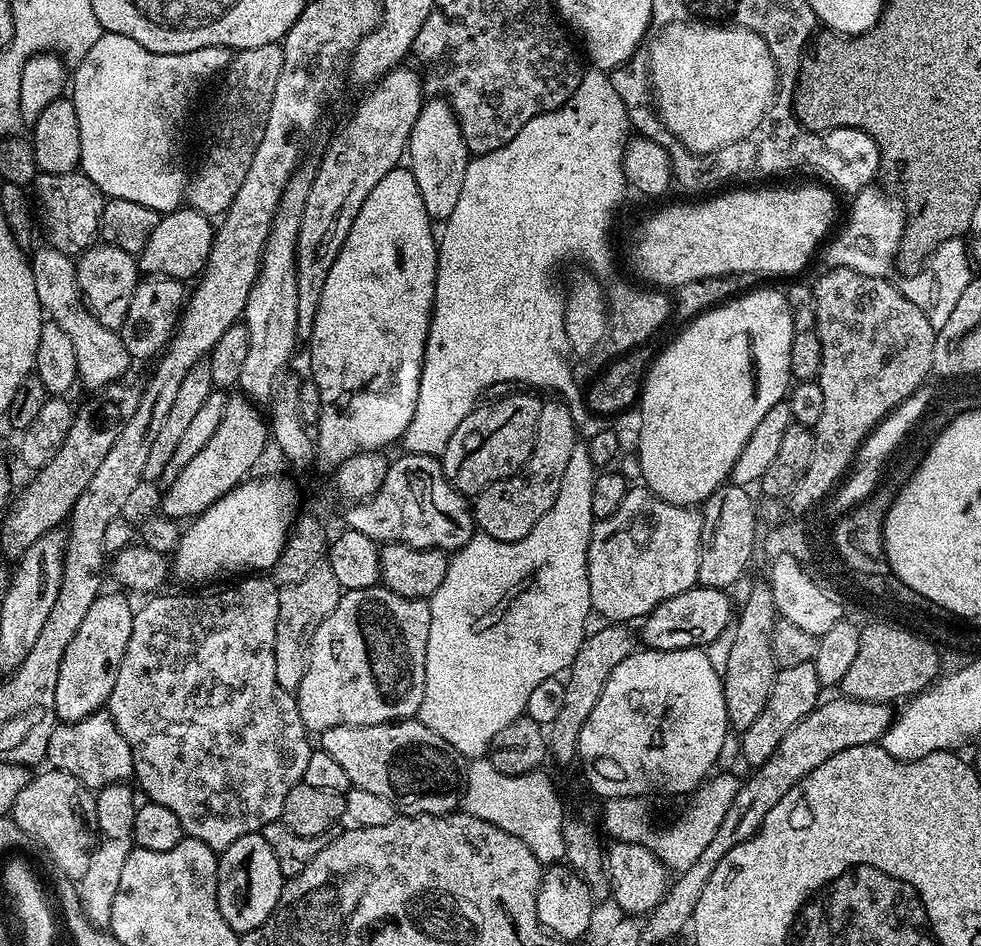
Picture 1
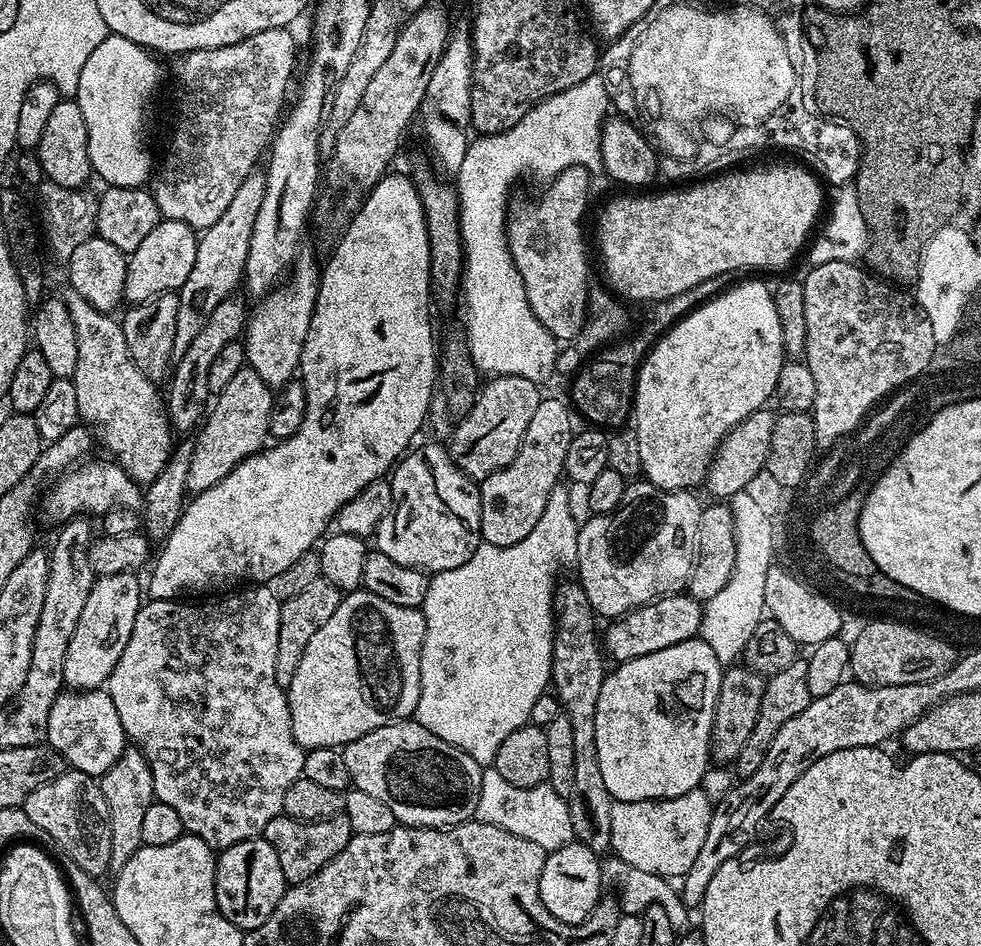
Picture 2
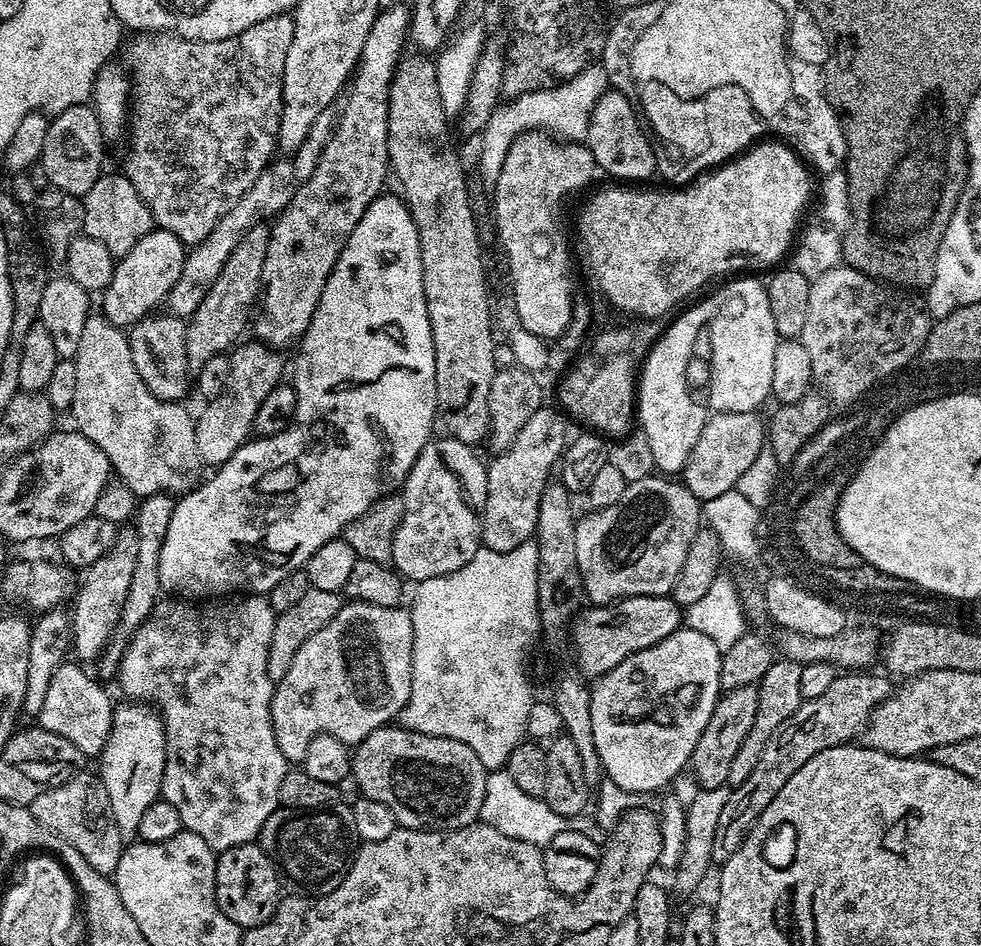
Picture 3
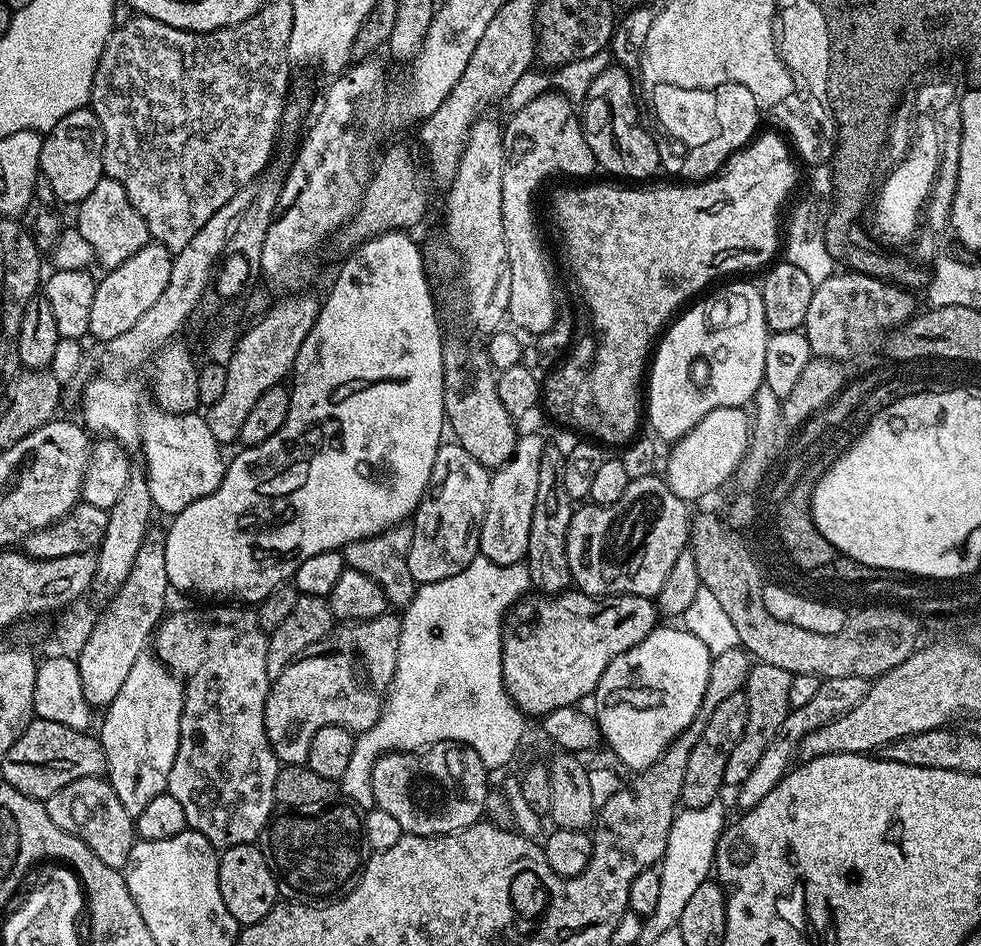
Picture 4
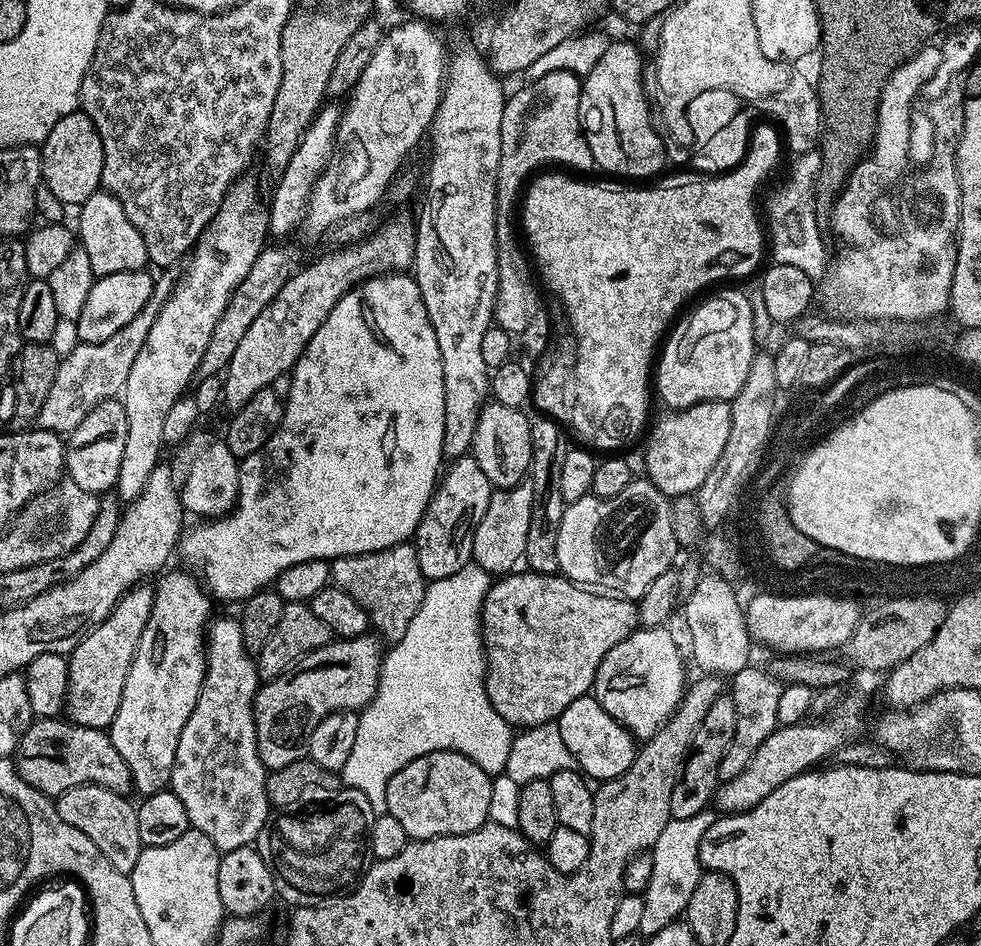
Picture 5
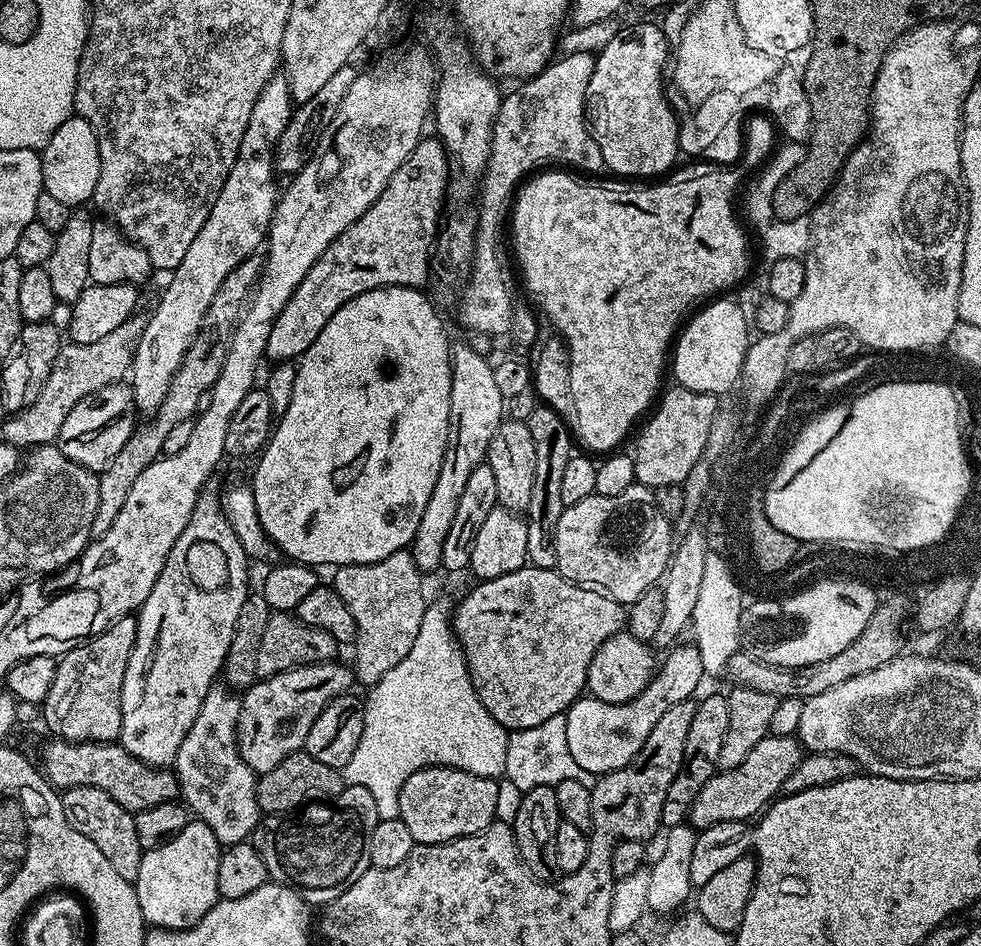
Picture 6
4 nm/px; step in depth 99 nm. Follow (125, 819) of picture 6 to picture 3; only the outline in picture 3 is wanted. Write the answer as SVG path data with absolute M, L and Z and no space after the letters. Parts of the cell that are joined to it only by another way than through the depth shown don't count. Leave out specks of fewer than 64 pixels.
M82 770L74 778L62 782L62 786L54 786L54 790L46 790L34 798L30 811L35 820L46 826L60 840L70 842L94 870L104 876L112 876L118 866L118 858L122 858L126 842L118 834L118 825L114 822L114 814L110 810L110 798L106 798L106 786L99 775Z

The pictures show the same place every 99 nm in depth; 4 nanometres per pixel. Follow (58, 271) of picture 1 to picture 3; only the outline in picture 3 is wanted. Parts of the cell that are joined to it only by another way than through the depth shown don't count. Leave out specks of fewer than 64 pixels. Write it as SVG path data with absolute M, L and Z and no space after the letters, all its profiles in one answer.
M103 314L89 315L86 327L82 329L82 339L78 354L74 357L78 385L74 389L74 402L70 415L76 419L75 431L82 433L112 464L112 471L138 498L153 496L159 492L183 494L192 491L201 483L202 465L196 445L196 421L193 413L188 413L183 403L174 400L160 400L142 382L134 362L130 358L130 346L125 329L114 326Z

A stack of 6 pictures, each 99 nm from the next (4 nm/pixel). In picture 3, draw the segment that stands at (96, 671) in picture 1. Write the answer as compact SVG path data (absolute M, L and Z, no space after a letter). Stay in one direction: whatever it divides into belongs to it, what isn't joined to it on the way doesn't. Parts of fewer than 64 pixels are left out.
M124 526L116 533L116 540L112 544L112 549L106 554L102 554L102 558L98 558L98 562L94 562L89 568L83 569L81 578L78 580L78 587L75 589L74 597L76 601L70 607L70 619L72 622L72 642L71 651L76 652L75 659L80 662L88 662L84 660L99 661L100 655L104 653L104 648L112 639L116 631L116 623L120 620L122 614L122 606L126 602L126 594L130 590L130 581L134 575L134 565L138 562L138 534L135 527Z

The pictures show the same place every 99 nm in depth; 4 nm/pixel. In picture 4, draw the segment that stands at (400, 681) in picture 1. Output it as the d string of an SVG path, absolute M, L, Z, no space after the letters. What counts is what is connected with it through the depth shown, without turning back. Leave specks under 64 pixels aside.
M392 615L341 623L333 627L326 638L314 642L303 656L296 657L282 671L275 673L268 689L264 721L266 738L281 765L307 764L310 742L322 726L342 726L349 728L353 734L359 734L370 730L370 726L378 722L398 662L401 617Z

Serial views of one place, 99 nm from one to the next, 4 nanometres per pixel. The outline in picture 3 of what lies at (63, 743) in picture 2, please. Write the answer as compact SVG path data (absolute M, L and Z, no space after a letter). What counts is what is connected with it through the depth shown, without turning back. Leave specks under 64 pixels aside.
M65 662L58 666L58 670L54 670L54 678L50 678L46 698L42 701L38 724L50 730L50 734L62 734L62 738L74 742L85 758L96 758L106 746L106 738L110 734L114 700L108 697L107 690L99 684L101 681L84 668L87 667L76 662Z

